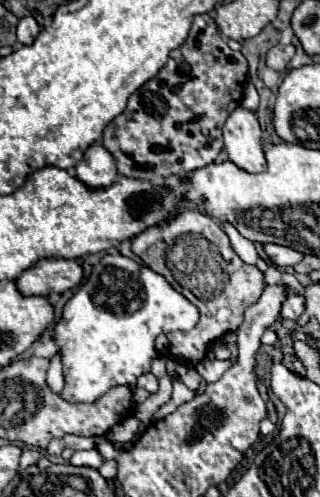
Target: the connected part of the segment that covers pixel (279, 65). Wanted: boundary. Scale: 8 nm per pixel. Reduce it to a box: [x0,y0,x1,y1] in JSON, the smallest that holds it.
[267,45,293,71]

